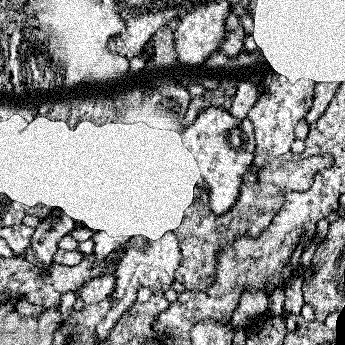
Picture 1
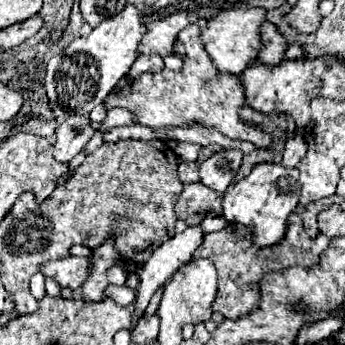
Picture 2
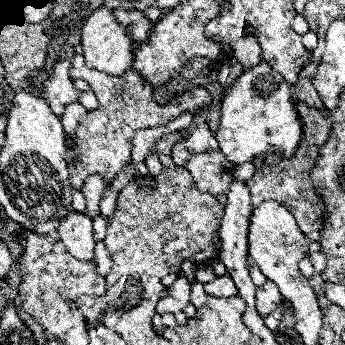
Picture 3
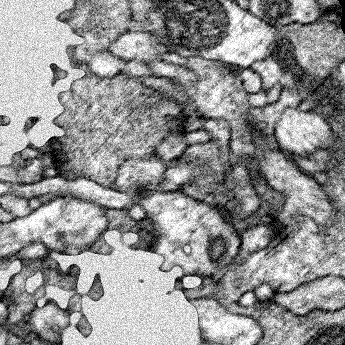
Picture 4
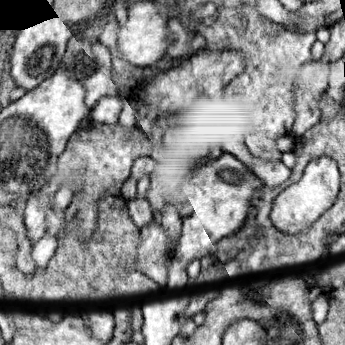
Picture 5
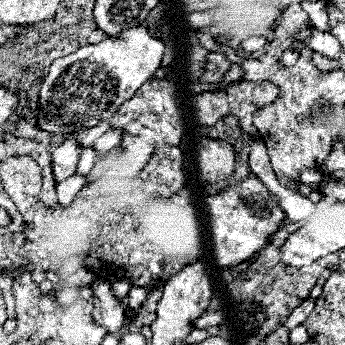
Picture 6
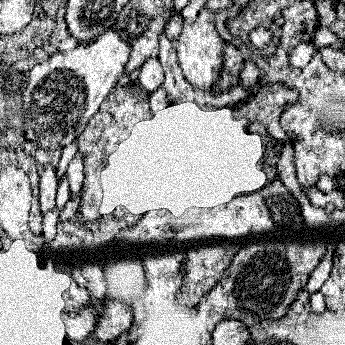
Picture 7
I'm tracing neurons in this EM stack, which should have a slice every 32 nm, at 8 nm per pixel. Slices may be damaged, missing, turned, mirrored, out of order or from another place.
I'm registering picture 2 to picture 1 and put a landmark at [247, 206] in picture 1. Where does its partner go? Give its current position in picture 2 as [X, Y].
[294, 242]

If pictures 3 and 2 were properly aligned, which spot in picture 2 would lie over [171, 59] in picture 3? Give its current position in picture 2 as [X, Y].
[270, 99]

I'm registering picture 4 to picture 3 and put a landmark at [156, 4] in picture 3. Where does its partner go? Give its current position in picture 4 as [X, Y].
[335, 185]

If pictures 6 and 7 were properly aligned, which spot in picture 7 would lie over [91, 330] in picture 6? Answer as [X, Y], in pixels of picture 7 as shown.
[76, 289]

